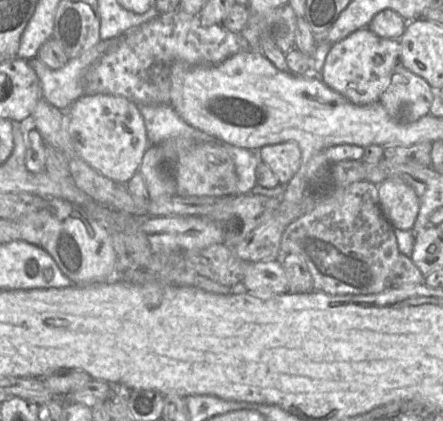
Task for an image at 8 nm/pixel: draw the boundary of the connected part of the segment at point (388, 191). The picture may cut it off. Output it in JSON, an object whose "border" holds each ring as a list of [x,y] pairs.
{"border":[[[388,178],[378,184],[383,214],[395,229],[411,230],[419,213],[415,190],[400,178]]]}

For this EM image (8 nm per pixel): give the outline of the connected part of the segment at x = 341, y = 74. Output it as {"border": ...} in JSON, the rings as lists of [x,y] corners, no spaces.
{"border":[[[368,27],[361,28],[332,44],[320,73],[321,80],[350,102],[368,105],[379,101],[399,63],[400,41],[377,36]]]}

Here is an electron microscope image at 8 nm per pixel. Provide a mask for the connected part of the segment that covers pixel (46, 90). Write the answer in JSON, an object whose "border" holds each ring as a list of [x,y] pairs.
{"border":[[[100,40],[91,49],[74,59],[69,59],[63,67],[56,70],[48,68],[38,58],[28,60],[40,81],[42,99],[57,109],[67,110],[78,98],[84,96],[85,72],[110,48],[110,45],[111,41]]]}

